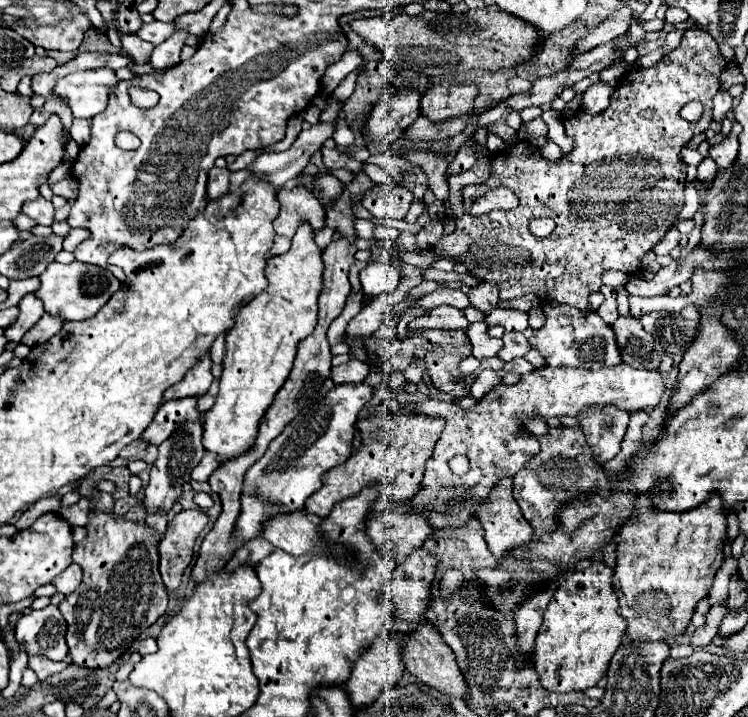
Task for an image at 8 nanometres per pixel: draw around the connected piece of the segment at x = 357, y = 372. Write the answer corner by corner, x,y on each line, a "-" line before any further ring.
350,358
346,364
340,364
332,368
332,382
334,384
346,384
346,382
362,382
368,376
368,364
356,358

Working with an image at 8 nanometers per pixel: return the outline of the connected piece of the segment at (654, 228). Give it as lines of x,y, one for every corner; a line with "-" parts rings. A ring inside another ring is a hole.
696,28
686,30
680,46
664,56
660,62
650,68
634,68
620,78
614,94
610,96
610,106
592,116
578,112
570,118
564,118
566,134
576,140
574,150
560,158
560,162
544,162
540,150
531,153
531,160
524,160
524,142
518,142
512,150
500,152
492,158
492,174
484,184
464,188
464,216
456,220
456,230
450,236
442,236
436,244
440,258
454,258
466,266
468,274
478,280
496,282
500,286
500,298
520,298
534,294
540,300
558,300
580,310
588,310
588,296
602,286
602,274
606,270
622,270
626,274
636,274
640,258
652,250
672,226
674,218
684,206
682,192
686,186
686,164
682,162
680,150
688,140
704,130
712,122
712,96
720,88
720,74
726,68
726,60
718,52
716,40
-
700,100
704,104
702,118
698,122
686,122
680,118
680,108
690,102
-
508,186
520,198
518,208
514,210
494,210
484,216
470,216
474,198
486,194
490,188
-
660,190
670,192
670,200
660,200
-
538,216
548,216
556,222
554,232
548,238
534,238
528,230
528,222

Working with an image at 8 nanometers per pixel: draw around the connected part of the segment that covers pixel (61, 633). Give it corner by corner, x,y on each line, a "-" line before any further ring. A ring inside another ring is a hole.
56,606
30,612
16,624
16,638
24,642
28,654
42,654
50,660
64,660
66,646
66,620

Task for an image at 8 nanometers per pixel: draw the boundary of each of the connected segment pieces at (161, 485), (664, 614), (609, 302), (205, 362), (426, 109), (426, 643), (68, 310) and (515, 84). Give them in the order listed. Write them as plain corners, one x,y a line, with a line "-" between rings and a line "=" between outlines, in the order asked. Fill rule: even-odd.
202,420
196,422
182,422
174,432
172,438
168,438
164,444
158,446
158,458
152,464
150,470
150,484
144,490
144,506
148,512
154,512
158,508
170,510
176,502
176,498
182,494
182,484
190,482
190,472
204,456
202,446
=
640,494
636,500
636,516
620,528
620,542
616,546
616,568
612,588
618,596
618,614
626,620
626,632
632,640
656,642
682,636
692,620
696,604
708,596
714,574
722,566
726,514
722,510
722,498
712,494
704,504
686,512
660,512
652,510
648,494
=
602,286
602,294
604,294
604,302
600,304
600,308
596,308
596,314
608,322
614,324
618,318
618,310
616,310
616,290
610,286
=
204,356
188,374
174,386
170,386
164,392
164,402
176,400
176,398
188,398
188,396
202,396
208,392
214,376
210,374
210,356
=
442,82
426,90
420,100
422,114
432,122
442,122
452,116
466,114
474,108
478,86
474,82
=
420,624
416,632
404,636
404,648
402,648
402,662
406,666
406,670
418,678
418,682
440,690
444,696
452,696
452,698
460,698
466,700
468,696
468,684
464,682
464,676
456,664
456,656
450,650
450,646
446,646
446,642
442,640
440,632
430,624
=
52,262
48,264
40,280
42,280
42,286
36,292
36,296
44,302
44,310
48,314
62,316
64,320
86,320
96,316
98,310
120,288
120,282
112,276
112,272
92,264
82,264
82,262
72,262
72,264
=
514,76
508,80
508,90
510,94
520,94
520,92
528,92
532,88
532,82
520,78
520,76

